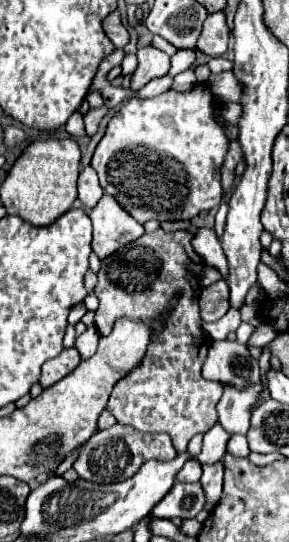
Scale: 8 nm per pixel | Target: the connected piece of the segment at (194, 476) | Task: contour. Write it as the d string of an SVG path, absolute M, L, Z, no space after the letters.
M187 460L185 466L177 472L175 482L197 482L201 478L201 464L197 460Z

